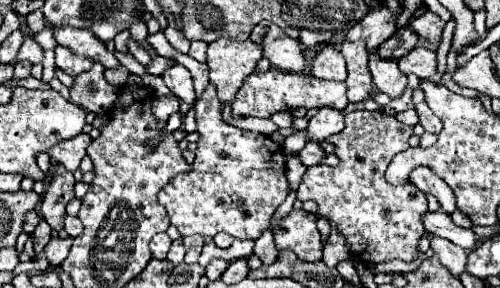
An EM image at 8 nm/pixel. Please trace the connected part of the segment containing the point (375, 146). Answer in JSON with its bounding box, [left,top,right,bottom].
[297,110,427,264]

